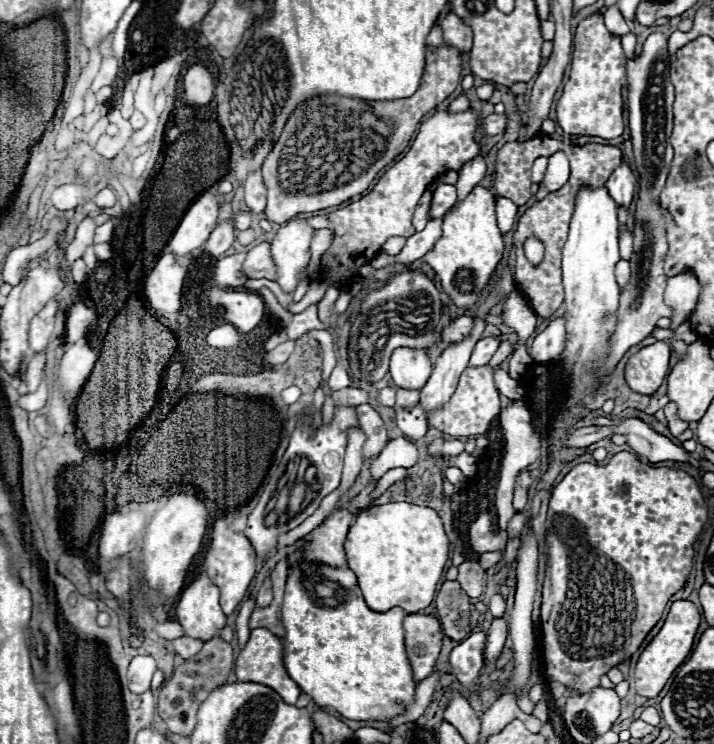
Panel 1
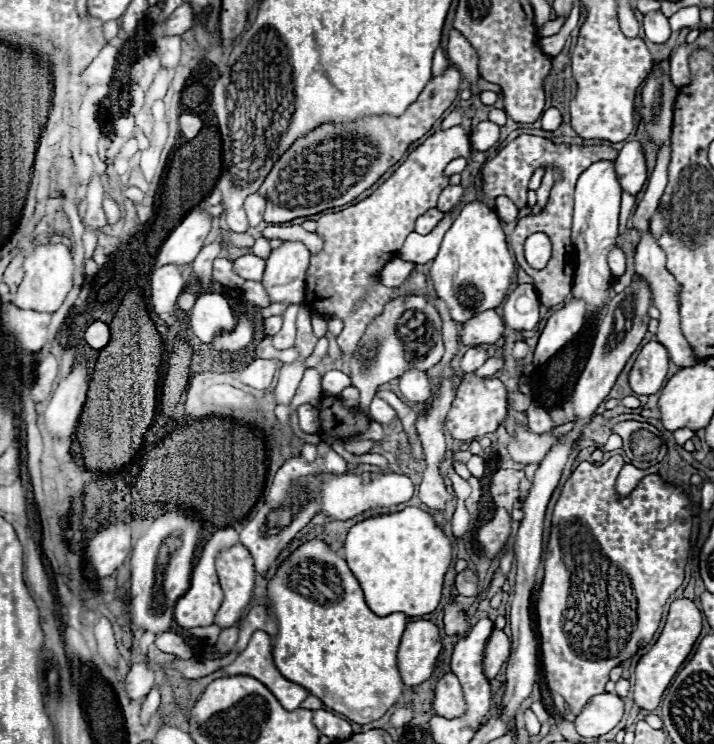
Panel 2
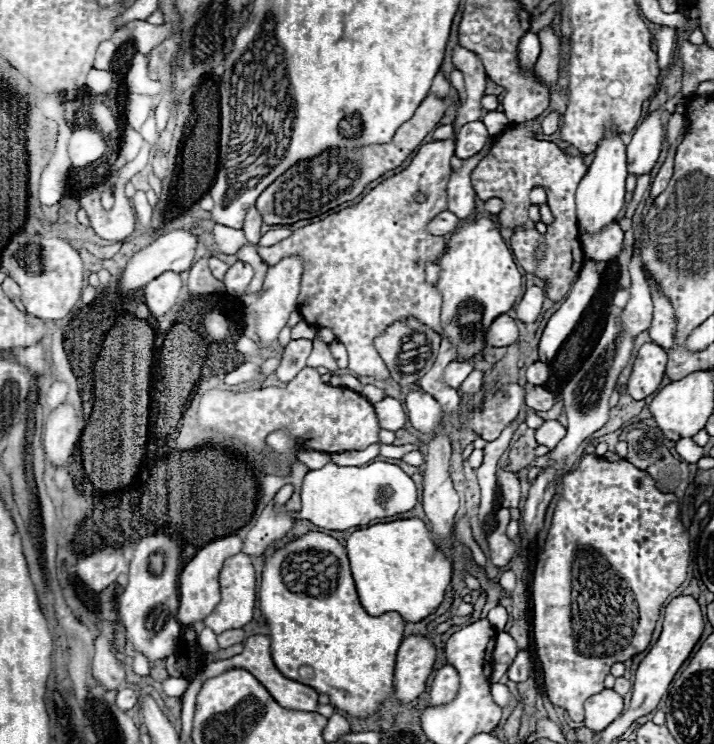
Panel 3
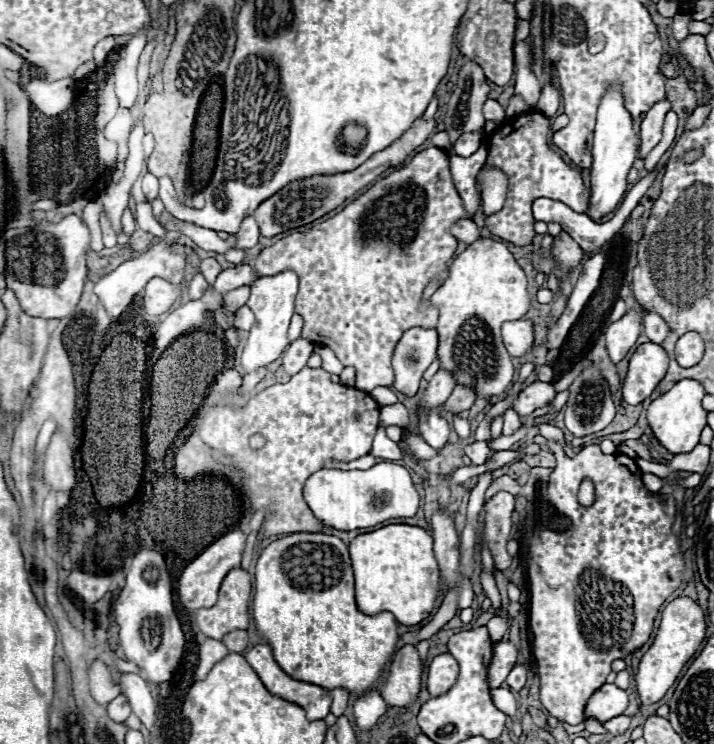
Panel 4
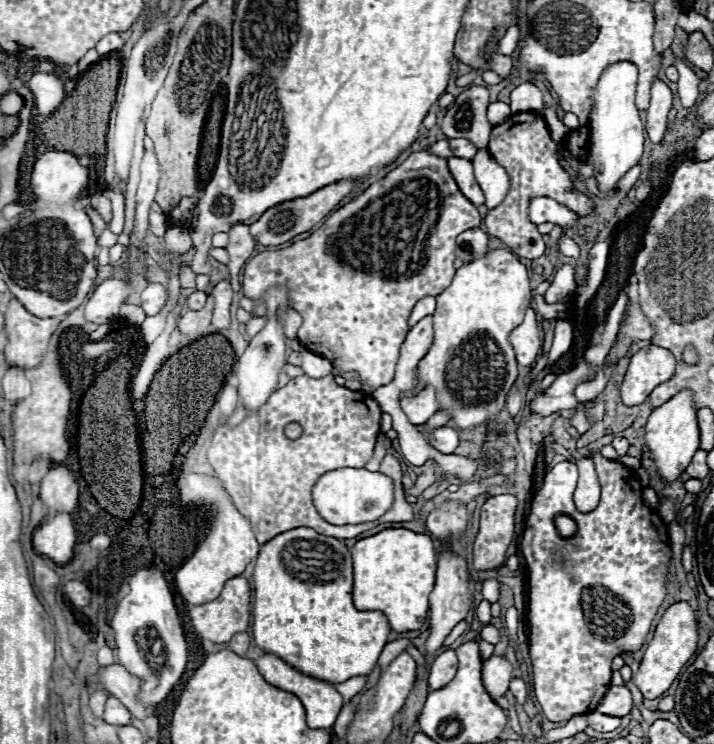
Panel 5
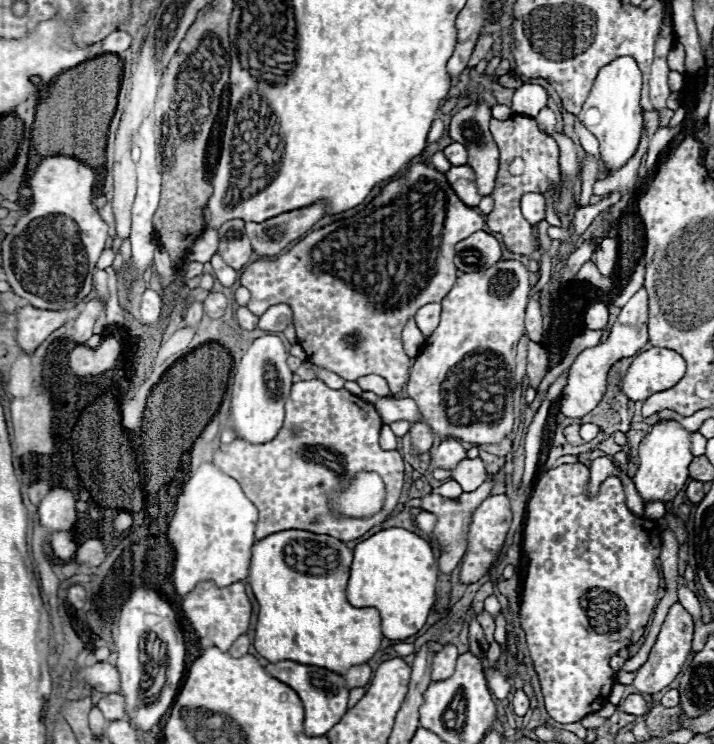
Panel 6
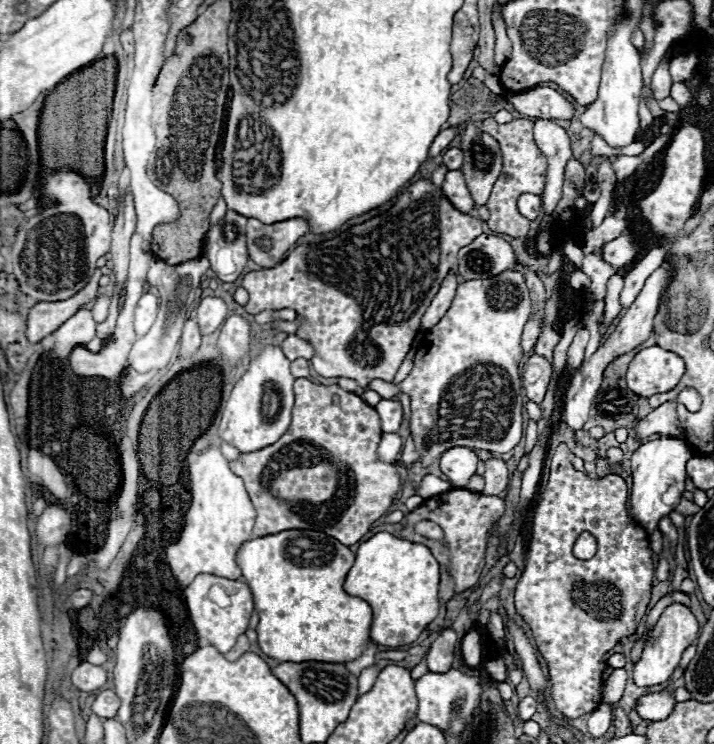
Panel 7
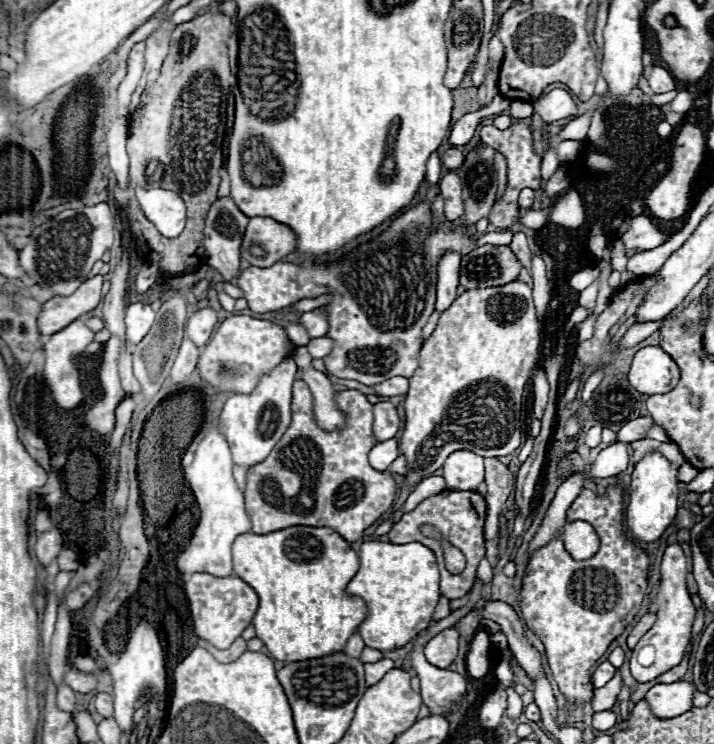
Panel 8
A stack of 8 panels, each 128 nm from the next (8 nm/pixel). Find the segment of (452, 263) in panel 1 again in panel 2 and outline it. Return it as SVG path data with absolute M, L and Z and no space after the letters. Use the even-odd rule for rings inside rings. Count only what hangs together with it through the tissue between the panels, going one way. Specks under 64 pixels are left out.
M472 202L466 204L460 216L452 222L444 236L444 242L434 258L430 276L440 300L446 302L450 318L462 326L470 316L498 308L510 292L516 266L512 254L506 246L506 236L502 232L496 212L486 204Z

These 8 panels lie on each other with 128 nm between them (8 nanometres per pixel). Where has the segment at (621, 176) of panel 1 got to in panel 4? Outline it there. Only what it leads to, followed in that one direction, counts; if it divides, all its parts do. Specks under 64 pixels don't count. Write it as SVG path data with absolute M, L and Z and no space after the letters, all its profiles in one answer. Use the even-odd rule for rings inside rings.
M664 98L656 102L644 116L642 128L640 128L640 148L638 148L638 158L646 158L646 154L660 142L662 138L662 124L664 116L670 112L670 102Z

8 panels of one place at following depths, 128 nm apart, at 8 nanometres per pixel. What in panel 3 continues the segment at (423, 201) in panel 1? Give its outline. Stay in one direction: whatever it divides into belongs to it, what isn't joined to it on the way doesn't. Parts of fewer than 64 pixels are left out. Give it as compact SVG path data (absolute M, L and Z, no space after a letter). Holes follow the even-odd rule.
M442 212L428 224L428 232L434 236L450 236L460 228L460 222L462 220L456 218L452 212Z

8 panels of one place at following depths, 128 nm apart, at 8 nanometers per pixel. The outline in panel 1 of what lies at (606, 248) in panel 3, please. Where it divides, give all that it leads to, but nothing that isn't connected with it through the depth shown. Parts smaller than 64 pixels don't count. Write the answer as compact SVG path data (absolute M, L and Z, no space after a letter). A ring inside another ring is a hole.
M620 260L618 264L616 264L616 280L618 280L618 284L620 286L626 286L628 284L628 278L630 278L630 266L628 266L628 262L626 260Z

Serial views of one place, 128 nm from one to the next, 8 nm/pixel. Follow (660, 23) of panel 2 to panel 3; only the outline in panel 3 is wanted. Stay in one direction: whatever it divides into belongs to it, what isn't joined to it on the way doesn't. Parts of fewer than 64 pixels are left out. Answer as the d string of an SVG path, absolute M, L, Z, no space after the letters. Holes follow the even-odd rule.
M660 26L656 32L656 44L658 44L658 66L662 72L666 72L672 64L672 52L676 46L676 36L674 28L670 26Z

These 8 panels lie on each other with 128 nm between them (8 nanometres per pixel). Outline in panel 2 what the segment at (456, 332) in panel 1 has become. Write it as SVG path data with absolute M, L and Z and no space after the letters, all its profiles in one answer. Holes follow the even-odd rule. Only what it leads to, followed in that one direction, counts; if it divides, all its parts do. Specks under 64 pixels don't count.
M496 310L482 312L462 326L462 344L496 344L506 330L502 316Z

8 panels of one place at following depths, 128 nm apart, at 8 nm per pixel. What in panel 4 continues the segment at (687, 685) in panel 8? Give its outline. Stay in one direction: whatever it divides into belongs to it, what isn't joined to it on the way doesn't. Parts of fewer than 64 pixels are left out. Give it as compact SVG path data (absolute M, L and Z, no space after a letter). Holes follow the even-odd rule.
M604 684L588 700L588 704L584 708L584 714L588 718L598 720L598 722L606 722L614 716L624 714L626 708L628 708L628 692L618 688L616 684Z

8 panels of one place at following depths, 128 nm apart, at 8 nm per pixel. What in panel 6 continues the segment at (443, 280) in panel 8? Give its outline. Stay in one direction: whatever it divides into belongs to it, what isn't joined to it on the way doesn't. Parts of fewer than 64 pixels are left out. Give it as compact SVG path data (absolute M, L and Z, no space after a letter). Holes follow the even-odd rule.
M430 302L422 306L416 314L416 324L424 336L430 336L430 332L434 332L434 328L438 326L438 320L440 320L440 302Z

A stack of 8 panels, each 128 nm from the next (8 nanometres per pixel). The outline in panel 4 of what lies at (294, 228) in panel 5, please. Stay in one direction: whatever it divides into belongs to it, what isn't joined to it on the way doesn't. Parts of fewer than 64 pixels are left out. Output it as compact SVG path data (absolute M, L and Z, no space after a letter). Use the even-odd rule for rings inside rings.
M418 118L412 128L400 138L396 140L392 146L388 146L382 152L376 152L374 156L370 156L362 166L358 166L356 170L344 172L344 174L334 174L334 176L314 176L308 180L300 180L300 182L292 182L290 186L286 186L284 190L280 190L278 194L274 194L272 198L268 198L266 202L262 202L258 206L258 210L254 212L254 218L260 226L260 234L266 238L274 238L276 234L288 232L292 228L300 228L304 224L310 224L318 218L322 218L324 214L328 214L330 210L338 208L346 198L354 196L360 188L364 188L366 184L370 184L376 176L380 176L384 170L388 170L390 166L398 166L406 160L406 156L420 146L428 134L432 132L432 128L436 126L436 120L422 120Z

